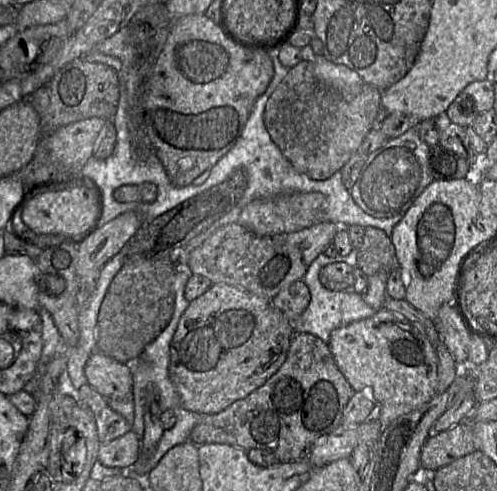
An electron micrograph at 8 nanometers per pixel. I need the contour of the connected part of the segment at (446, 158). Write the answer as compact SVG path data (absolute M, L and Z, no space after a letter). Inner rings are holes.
M440 144L430 146L429 166L433 179L454 180L466 178L470 164L463 157Z

